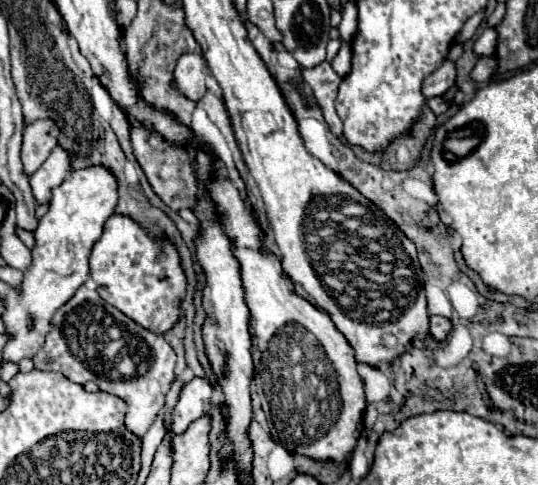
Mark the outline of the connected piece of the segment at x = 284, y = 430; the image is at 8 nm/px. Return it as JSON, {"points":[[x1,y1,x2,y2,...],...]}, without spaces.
{"points":[[214,160,214,176,216,178,208,184,208,192,216,202,216,210,222,218,224,230,232,240,234,256,238,258,242,268,246,304,250,308,250,334,254,342,252,358,256,366,256,392,262,400,262,410,270,426,270,436,274,438,276,444,284,446,288,452,296,452,318,462,344,464,360,438,364,408,366,408,364,384,356,372,354,350,350,348,348,340,334,328,326,312,314,308,308,300,296,296,294,282,288,276,284,276,280,258,260,250,260,238,258,238,260,226,256,224,254,216,248,212,238,190,228,180,226,168,220,160]]}

